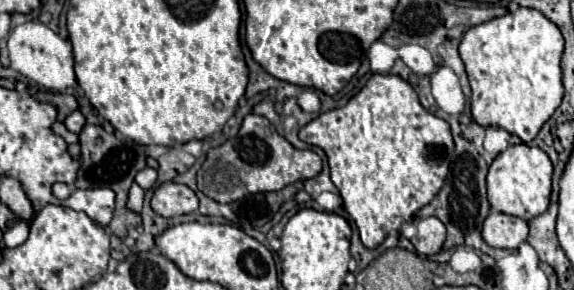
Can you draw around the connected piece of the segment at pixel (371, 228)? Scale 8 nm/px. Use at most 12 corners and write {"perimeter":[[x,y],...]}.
{"perimeter":[[374,74],[300,140],[370,250],[438,194],[450,124]]}

